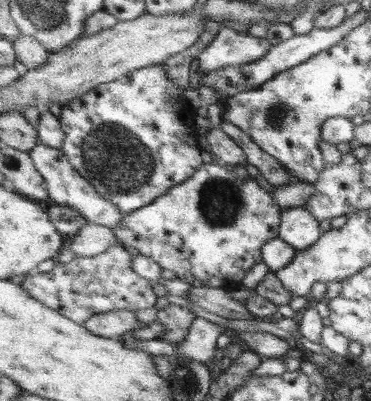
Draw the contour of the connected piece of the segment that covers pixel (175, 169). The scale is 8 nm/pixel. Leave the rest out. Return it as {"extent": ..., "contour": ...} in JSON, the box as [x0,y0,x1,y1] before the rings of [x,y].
{"extent":[60,63,204,214],"contour":[[[165,63],[139,69],[119,81],[103,83],[62,107],[60,121],[66,131],[63,151],[75,169],[90,179],[105,199],[113,201],[121,213],[130,214],[150,206],[173,187],[189,182],[204,165],[196,112],[187,99],[190,93],[167,77]]]}

